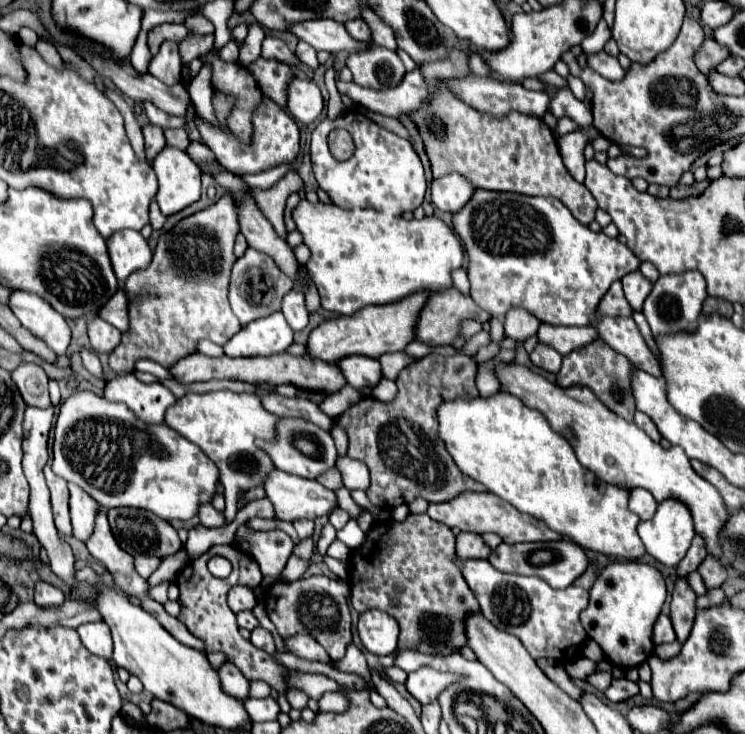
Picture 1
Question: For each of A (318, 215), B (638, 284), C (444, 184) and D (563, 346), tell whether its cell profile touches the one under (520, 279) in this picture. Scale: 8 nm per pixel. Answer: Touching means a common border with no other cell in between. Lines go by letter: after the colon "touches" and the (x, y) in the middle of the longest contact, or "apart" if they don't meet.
A: touches (461, 243)
B: touches (628, 273)
C: touches (466, 203)
D: touches (574, 326)

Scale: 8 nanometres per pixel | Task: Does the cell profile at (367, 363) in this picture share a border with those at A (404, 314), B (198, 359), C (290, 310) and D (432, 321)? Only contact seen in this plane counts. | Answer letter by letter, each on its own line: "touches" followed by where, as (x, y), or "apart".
A: touches (357, 354)
B: touches (343, 373)
C: apart
D: apart

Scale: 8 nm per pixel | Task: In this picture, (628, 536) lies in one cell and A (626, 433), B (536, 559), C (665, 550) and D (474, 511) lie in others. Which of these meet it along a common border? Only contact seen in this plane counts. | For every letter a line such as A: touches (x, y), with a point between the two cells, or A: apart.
A: touches (566, 440)
B: touches (574, 542)
C: touches (640, 537)
D: touches (526, 513)

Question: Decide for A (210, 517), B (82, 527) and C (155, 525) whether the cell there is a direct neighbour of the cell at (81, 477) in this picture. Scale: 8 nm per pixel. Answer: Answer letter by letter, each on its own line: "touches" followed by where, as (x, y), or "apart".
A: touches (200, 503)
B: touches (86, 492)
C: touches (140, 508)

